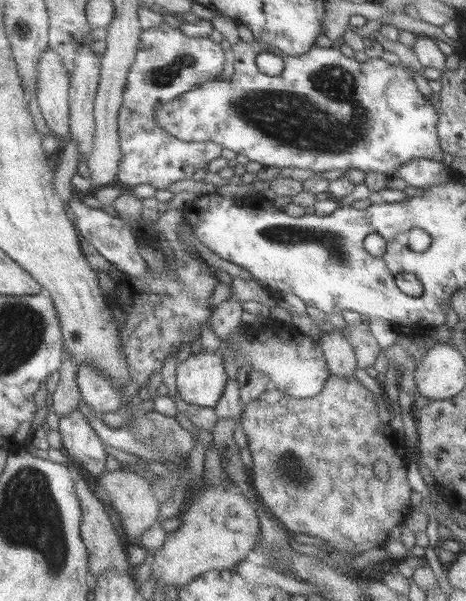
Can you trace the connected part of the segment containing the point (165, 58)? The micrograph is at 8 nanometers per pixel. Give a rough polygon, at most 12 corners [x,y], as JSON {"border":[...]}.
{"border":[[146,29],[120,111],[121,184],[168,189],[224,156],[159,124],[221,79],[209,37]]}

